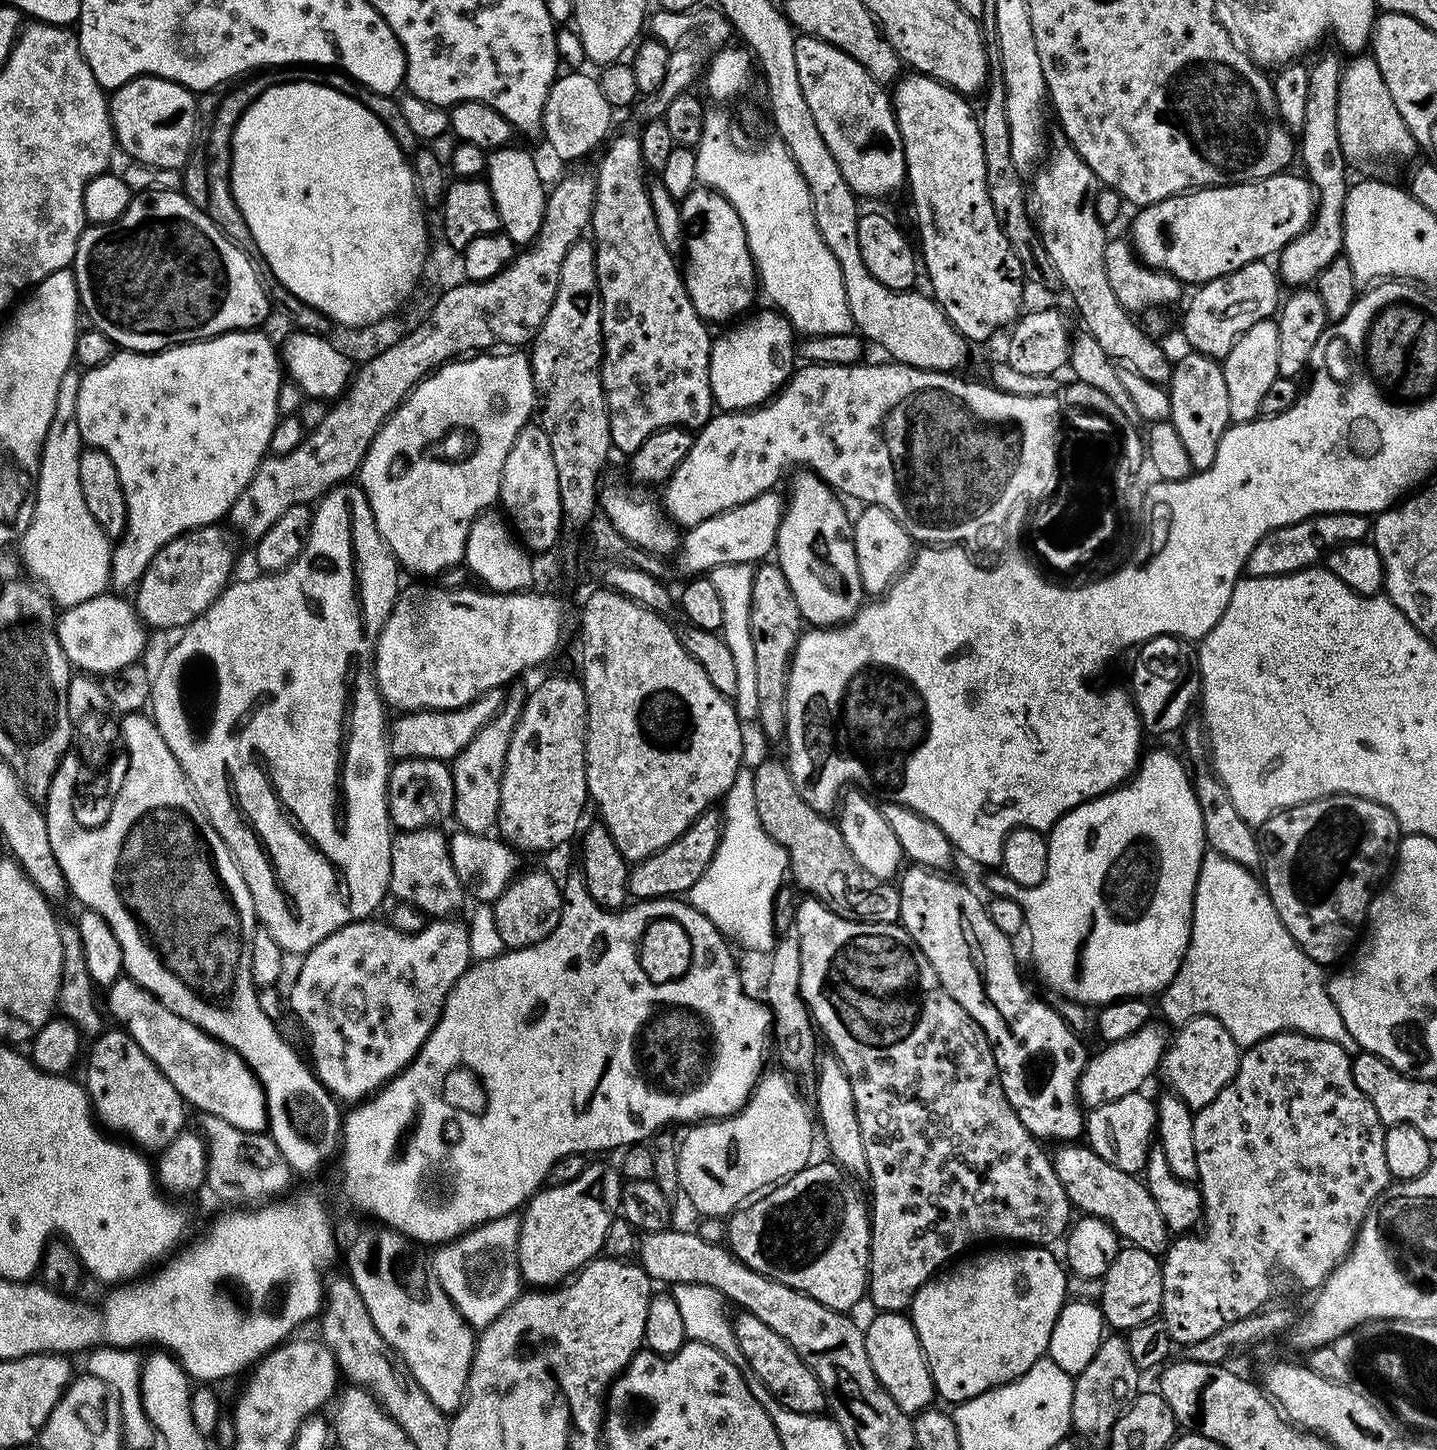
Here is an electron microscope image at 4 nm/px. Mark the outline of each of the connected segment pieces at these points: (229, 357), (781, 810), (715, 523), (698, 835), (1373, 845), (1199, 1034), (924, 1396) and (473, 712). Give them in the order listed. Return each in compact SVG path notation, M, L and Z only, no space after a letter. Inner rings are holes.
M241 330L239 332L224 332L221 336L211 336L208 340L192 340L188 344L176 344L172 348L165 348L163 352L129 352L127 350L113 351L112 356L105 364L100 364L97 368L87 369L80 377L80 385L78 386L78 430L80 431L81 441L89 448L100 448L108 455L110 462L114 462L114 470L118 470L118 478L122 478L122 490L126 494L126 506L128 507L128 525L123 536L119 537L118 543L112 549L112 579L111 587L116 590L124 590L120 588L135 589L139 584L142 574L146 570L146 566L150 562L150 558L154 558L154 554L158 554L158 550L162 550L162 546L166 546L166 542L170 542L174 538L178 538L184 532L189 532L195 528L201 528L207 524L215 524L223 521L228 515L228 511L234 506L234 502L238 498L238 494L242 494L242 490L246 490L246 486L250 482L250 478L254 478L256 467L260 465L266 453L269 451L268 443L274 434L274 426L280 419L282 413L278 410L278 390L282 383L282 356L272 345L270 337L264 333L264 330Z
M783 759L764 760L755 765L752 777L758 818L768 837L786 850L788 872L804 894L820 900L834 914L845 916L848 920L878 924L899 921L899 887L887 880L874 878L858 866L854 854L850 854L850 846L846 846L846 838L842 838L839 823L832 821L831 824L825 813L814 811L806 798L798 794L798 786L794 786Z
M776 490L763 492L750 502L742 502L742 506L734 506L728 512L714 514L714 518L706 518L706 522L698 522L698 526L687 529L674 556L684 578L696 578L701 574L711 573L718 566L755 565L771 557L778 538L778 526L784 517L785 501L782 496L780 500L778 493Z
M719 811L703 812L670 846L658 850L653 856L645 856L631 865L628 874L629 897L641 900L663 900L683 897L702 878L706 866L714 858L714 850L720 841L722 816Z
M1337 794L1325 796L1322 800L1311 800L1293 808L1282 808L1265 824L1259 825L1258 832L1262 837L1262 883L1268 890L1278 918L1315 964L1339 965L1339 960L1344 955L1347 957L1361 939L1362 929L1368 918L1368 903L1385 883L1393 867L1396 849L1400 847L1402 839L1400 820L1394 818L1394 814L1386 810L1386 806L1364 796ZM1327 820L1336 820L1337 840L1324 840L1312 848L1308 839L1315 834L1316 828L1322 827Z
M1195 1016L1177 1032L1180 1033L1176 1037L1174 1035L1171 1037L1165 1051L1162 1061L1162 1076L1164 1072L1164 1080L1168 1083L1167 1087L1175 1092L1178 1098L1182 1098L1182 1102L1186 1102L1188 1108L1199 1110L1210 1102L1214 1102L1217 1094L1232 1081L1236 1068L1240 1065L1242 1052L1234 1042L1234 1038L1230 1038L1226 1026L1222 1026L1222 1022L1218 1022L1212 1016Z
M881 1312L875 1313L869 1324L864 1328L864 1341L866 1342L866 1354L870 1354L870 1366L874 1366L874 1374L878 1382L898 1402L898 1406L906 1413L915 1414L933 1403L936 1396L936 1387L932 1385L932 1372L928 1369L928 1360L924 1357L924 1351L920 1345L920 1339L912 1328L912 1321L904 1312Z
M492 688L479 700L471 700L461 708L426 708L419 712L404 712L390 724L390 752L396 760L426 758L451 762L470 743L470 738L494 718L504 705L504 688Z

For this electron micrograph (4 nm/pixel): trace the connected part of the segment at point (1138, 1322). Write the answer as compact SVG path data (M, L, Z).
M1124 1246L1119 1249L1117 1256L1099 1281L1098 1305L1104 1315L1104 1323L1109 1329L1127 1330L1134 1326L1142 1326L1142 1322L1150 1322L1161 1315L1162 1270L1160 1265L1161 1261L1157 1256L1141 1248Z

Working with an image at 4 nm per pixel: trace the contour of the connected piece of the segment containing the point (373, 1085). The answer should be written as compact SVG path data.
M376 918L366 920L356 920L353 924L347 924L338 929L334 934L330 934L318 946L314 946L310 951L303 953L300 964L300 973L296 976L296 981L292 984L292 993L289 994L288 1000L292 1003L292 1008L296 1011L298 1019L304 1023L304 1028L308 1031L308 1044L312 1047L312 1056L314 1071L316 1077L324 1083L324 1087L336 1097L337 1101L352 1100L359 1102L377 1092L392 1079L393 1076L402 1071L408 1063L418 1054L418 1050L426 1042L426 1038L434 1030L438 1018L442 1014L444 1004L448 1001L450 990L462 978L462 974L468 971L473 963L470 954L470 934L468 925L460 918L436 918L431 922L425 923L421 932L399 932L394 930L392 925L387 922L379 924Z

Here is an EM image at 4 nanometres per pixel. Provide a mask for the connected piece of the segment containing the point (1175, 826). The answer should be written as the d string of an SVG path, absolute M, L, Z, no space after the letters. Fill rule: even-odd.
M1152 752L1149 756L1147 753L1141 759L1134 775L1123 786L1115 788L1113 792L1107 792L1104 796L1096 796L1085 804L1079 804L1074 810L1058 818L1058 822L1046 836L1048 869L1043 882L1015 893L1014 898L1024 907L1026 936L1032 939L1032 956L1036 959L1036 968L1054 991L1061 992L1061 997L1075 1000L1077 1004L1085 1006L1103 1006L1113 1004L1115 1000L1129 998L1148 998L1151 997L1151 992L1163 993L1179 974L1192 937L1192 899L1198 882L1200 862L1204 859L1206 851L1204 823L1196 801L1196 790L1185 761L1181 757L1180 760L1172 752Z

